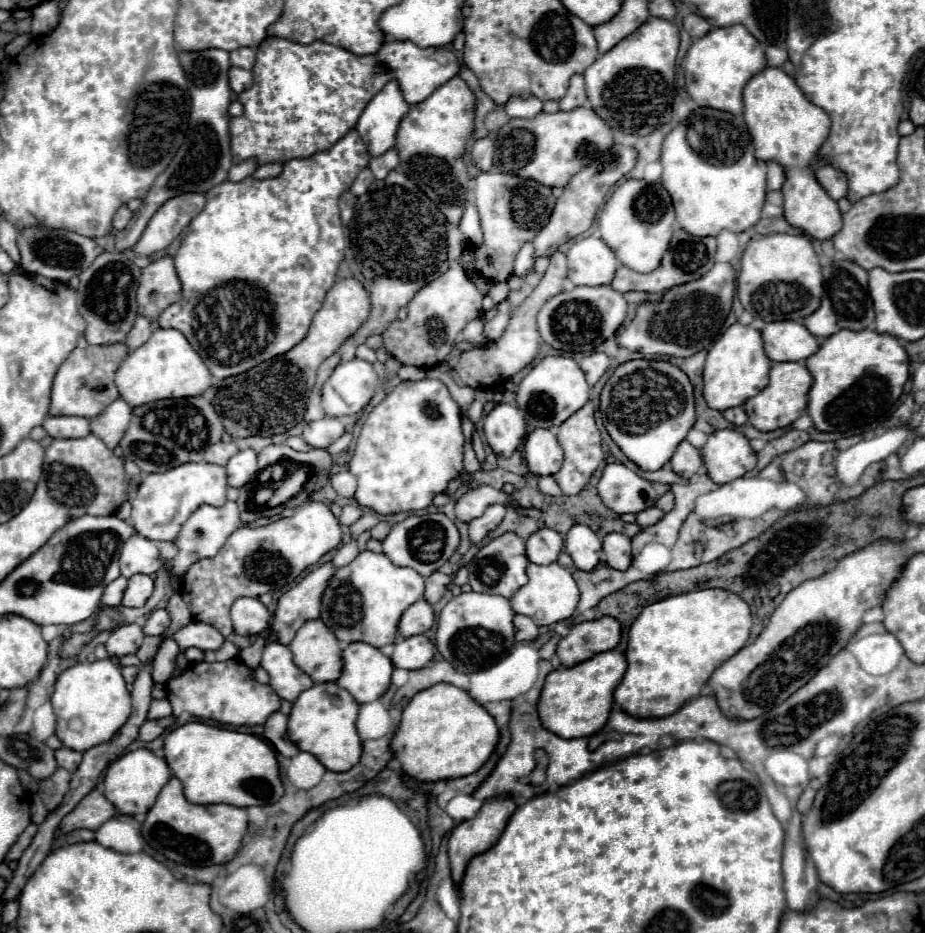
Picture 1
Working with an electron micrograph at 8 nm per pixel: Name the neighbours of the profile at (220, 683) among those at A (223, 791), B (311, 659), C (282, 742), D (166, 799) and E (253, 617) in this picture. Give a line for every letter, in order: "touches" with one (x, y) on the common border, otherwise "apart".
A: touches (215, 723)
B: apart
C: touches (271, 714)
D: apart
E: apart

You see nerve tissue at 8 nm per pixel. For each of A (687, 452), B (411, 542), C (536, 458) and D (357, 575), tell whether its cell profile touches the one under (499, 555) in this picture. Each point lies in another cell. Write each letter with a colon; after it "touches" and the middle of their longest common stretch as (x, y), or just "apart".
A: apart
B: apart
C: apart
D: apart

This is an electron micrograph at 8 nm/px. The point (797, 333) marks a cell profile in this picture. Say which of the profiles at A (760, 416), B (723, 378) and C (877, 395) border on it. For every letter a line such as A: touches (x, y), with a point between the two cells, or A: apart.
A: touches (788, 361)
B: touches (764, 348)
C: touches (814, 352)

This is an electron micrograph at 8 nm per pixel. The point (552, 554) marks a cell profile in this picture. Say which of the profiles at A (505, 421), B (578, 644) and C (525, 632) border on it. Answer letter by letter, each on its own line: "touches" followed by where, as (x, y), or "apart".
A: apart
B: apart
C: apart

